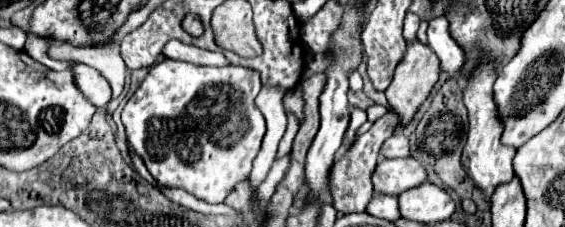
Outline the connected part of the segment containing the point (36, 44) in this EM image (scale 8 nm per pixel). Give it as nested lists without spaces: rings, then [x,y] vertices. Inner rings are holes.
[[[27,37],[27,43],[25,43],[25,53],[29,53],[31,57],[35,57],[35,61],[43,63],[45,67],[53,69],[53,71],[63,71],[63,69],[69,69],[73,61],[53,61],[47,57],[47,45],[51,41],[43,41],[39,37]]]

